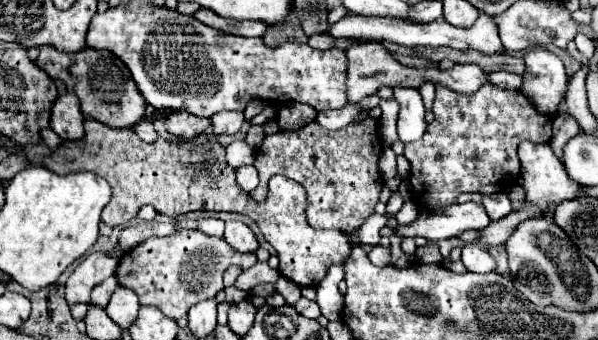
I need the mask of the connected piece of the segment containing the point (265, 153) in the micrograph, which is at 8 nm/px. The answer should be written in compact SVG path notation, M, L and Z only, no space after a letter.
M370 116L336 132L318 126L318 122L310 122L300 130L280 130L266 136L262 146L256 150L254 166L260 174L260 184L250 196L256 202L262 202L268 192L268 180L282 174L306 188L306 214L314 228L336 228L350 234L374 212L374 206L378 204L384 186L378 172L380 152L382 140L378 134L378 120Z

